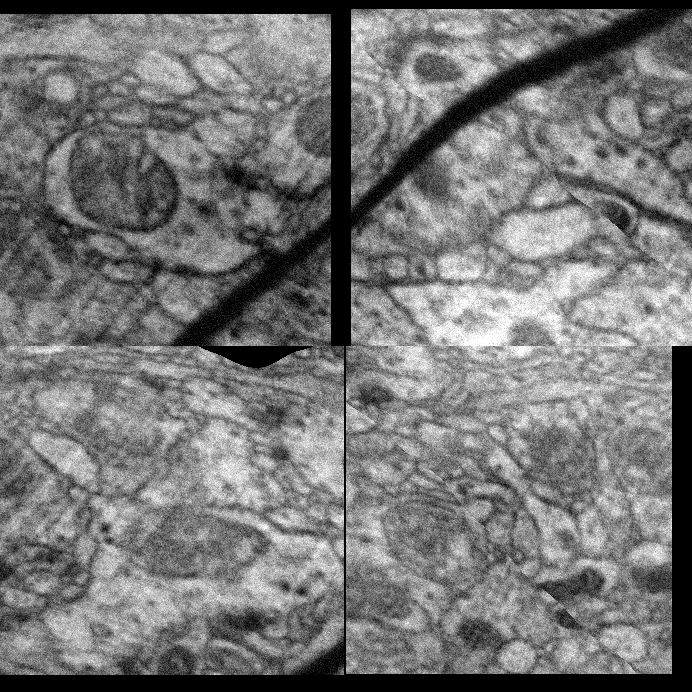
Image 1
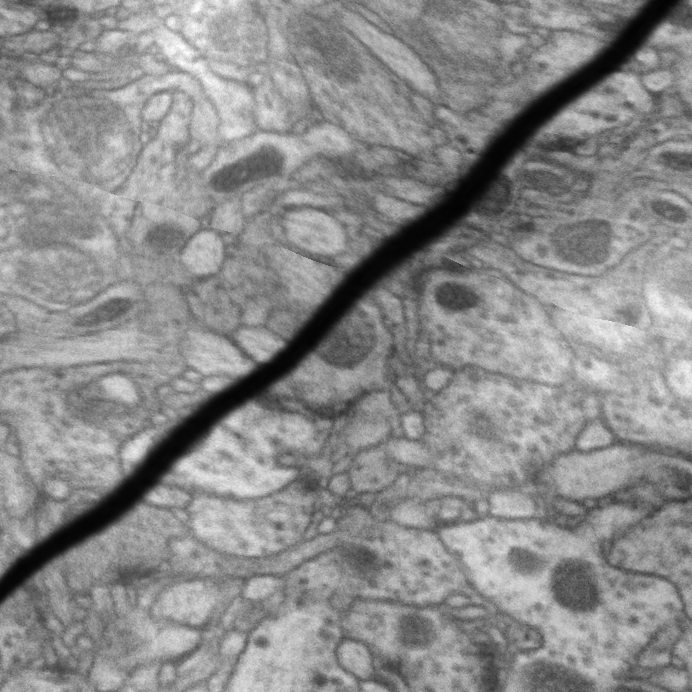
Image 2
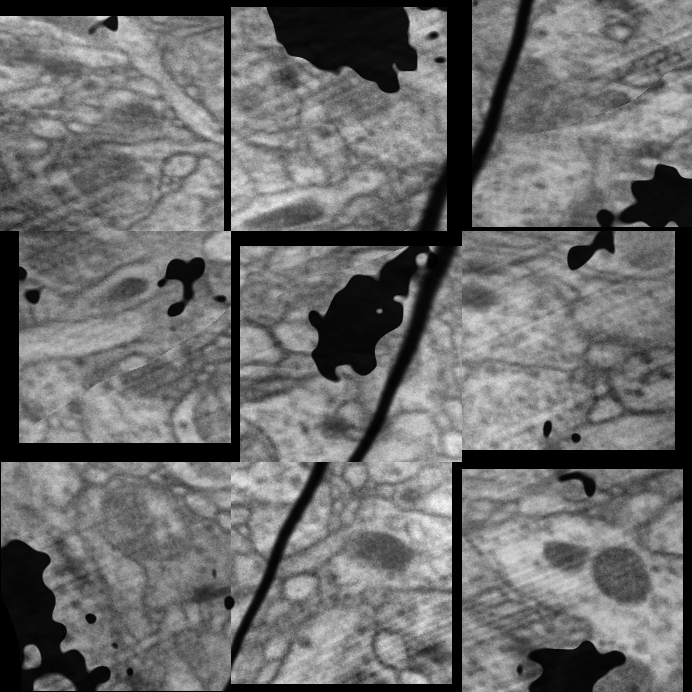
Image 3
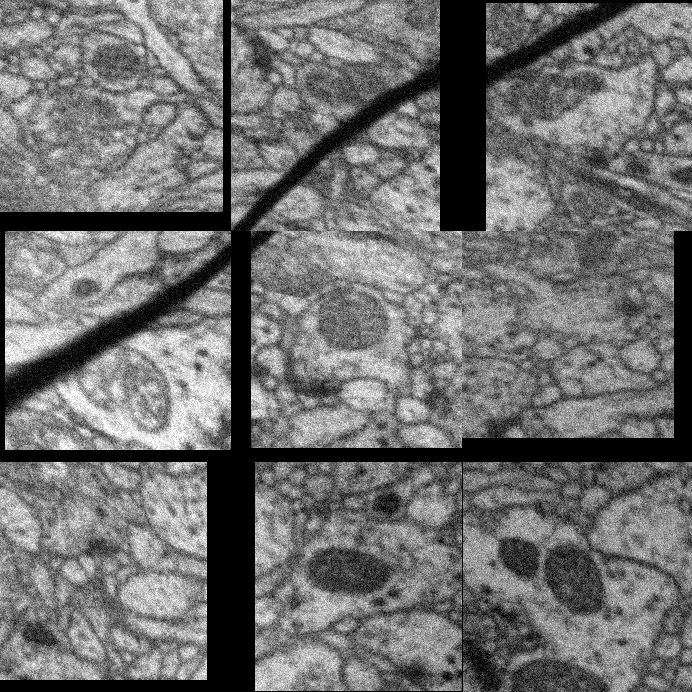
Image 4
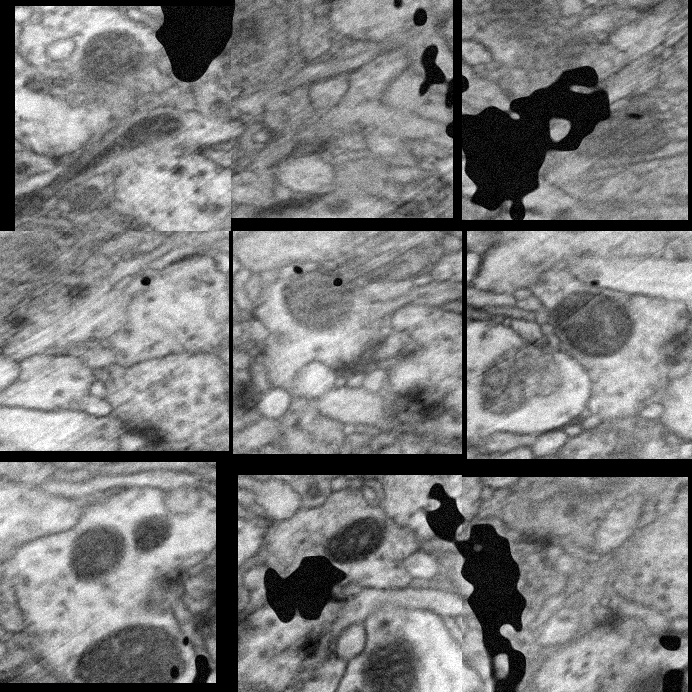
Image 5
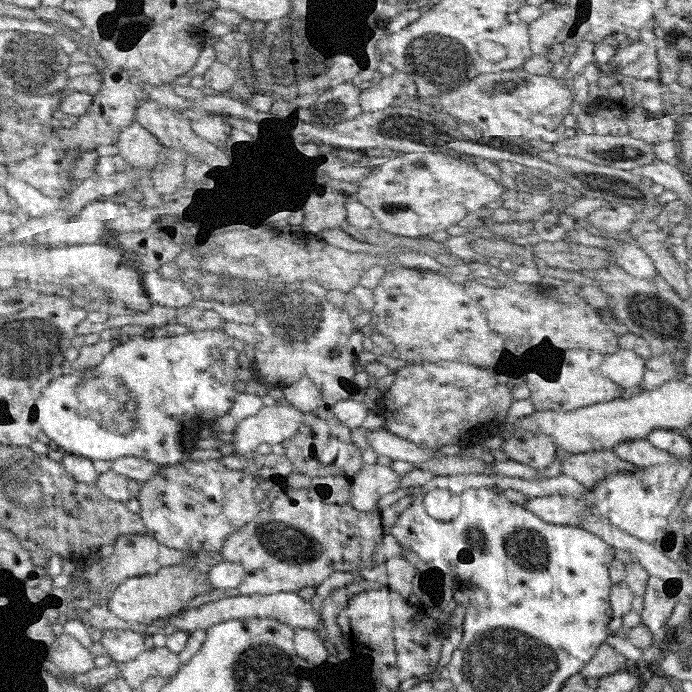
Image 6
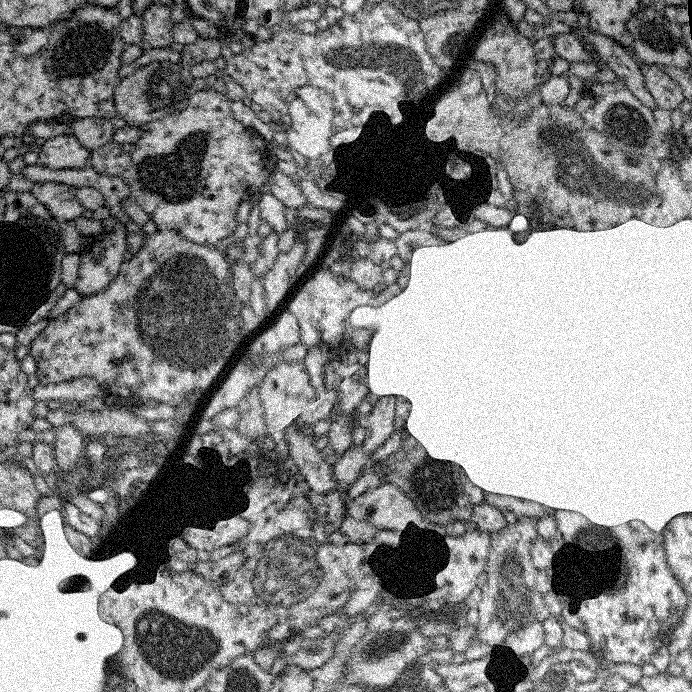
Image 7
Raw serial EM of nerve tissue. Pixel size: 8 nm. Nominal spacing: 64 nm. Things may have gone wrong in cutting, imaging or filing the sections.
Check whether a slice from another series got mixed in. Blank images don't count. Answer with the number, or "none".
7

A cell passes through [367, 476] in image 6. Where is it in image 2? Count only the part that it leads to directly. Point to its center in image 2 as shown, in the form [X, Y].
[411, 512]

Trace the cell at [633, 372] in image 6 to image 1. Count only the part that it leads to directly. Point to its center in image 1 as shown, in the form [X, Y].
[625, 115]

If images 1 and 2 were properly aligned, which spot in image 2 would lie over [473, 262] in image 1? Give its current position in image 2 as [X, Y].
[524, 499]

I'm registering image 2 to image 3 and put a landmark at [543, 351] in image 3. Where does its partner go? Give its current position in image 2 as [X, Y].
[526, 361]

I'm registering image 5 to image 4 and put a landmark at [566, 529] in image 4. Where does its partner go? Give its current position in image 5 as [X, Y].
[95, 509]

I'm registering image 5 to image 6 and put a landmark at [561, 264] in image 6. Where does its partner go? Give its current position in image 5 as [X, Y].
[58, 272]

